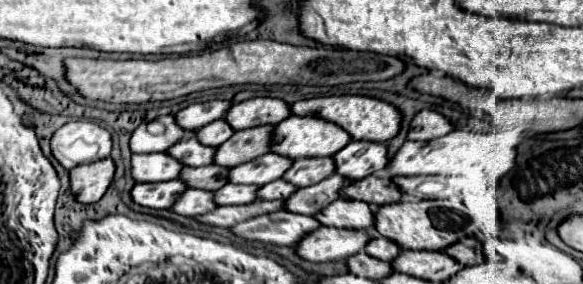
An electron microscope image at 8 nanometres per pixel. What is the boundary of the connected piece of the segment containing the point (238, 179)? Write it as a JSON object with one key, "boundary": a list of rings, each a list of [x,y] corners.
{"boundary":[[[270,152],[270,154],[264,154],[262,158],[256,158],[254,162],[236,166],[230,172],[230,182],[264,186],[266,182],[274,182],[274,180],[282,178],[290,170],[292,164],[294,164],[292,158],[284,158],[280,154]]]}

